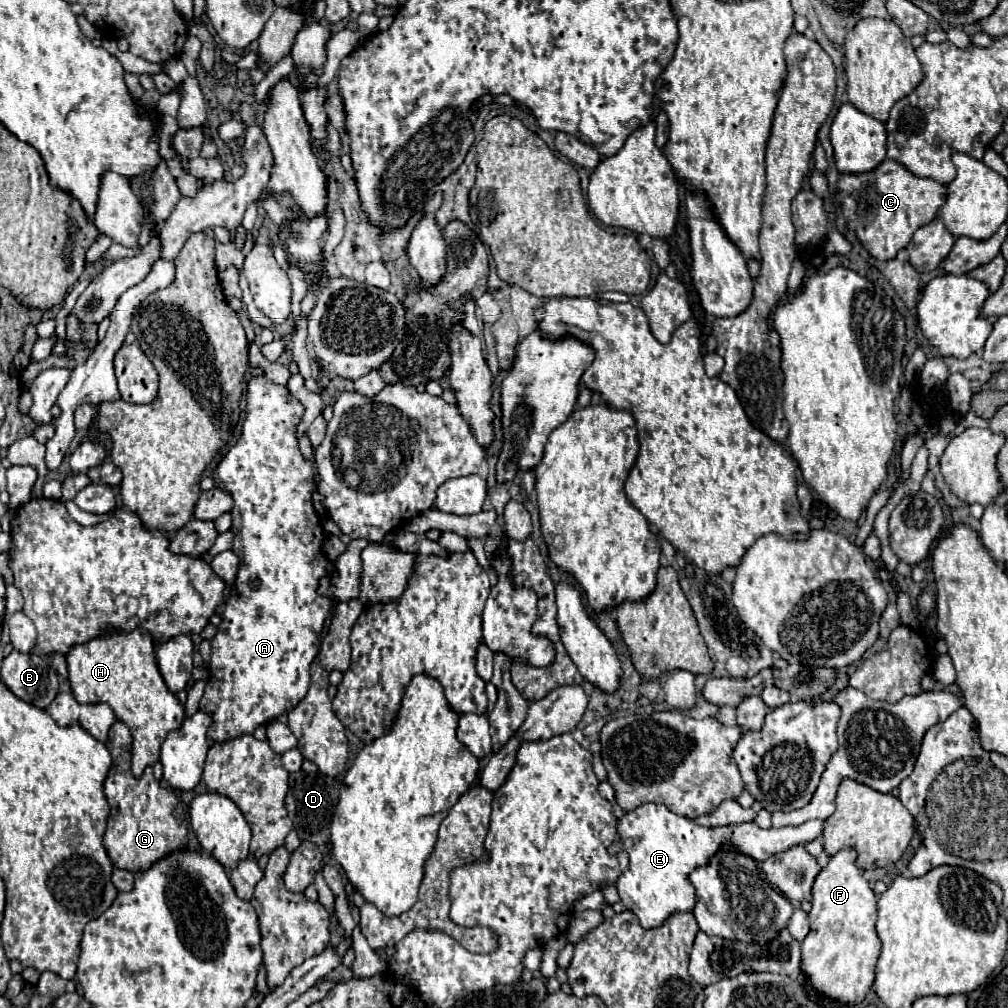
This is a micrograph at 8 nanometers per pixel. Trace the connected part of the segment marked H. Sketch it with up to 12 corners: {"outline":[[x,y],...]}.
{"outline":[[147,629],[67,653],[79,703],[133,735],[135,779],[185,721]]}

